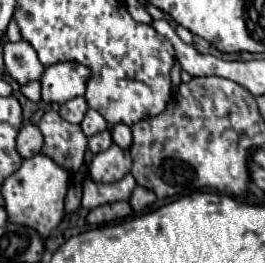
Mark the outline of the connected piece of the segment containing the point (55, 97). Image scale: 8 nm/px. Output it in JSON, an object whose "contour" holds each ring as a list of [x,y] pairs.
{"contour":[[[78,62],[52,64],[44,70],[40,78],[42,100],[64,104],[76,96],[84,96],[88,78],[90,70]]]}

